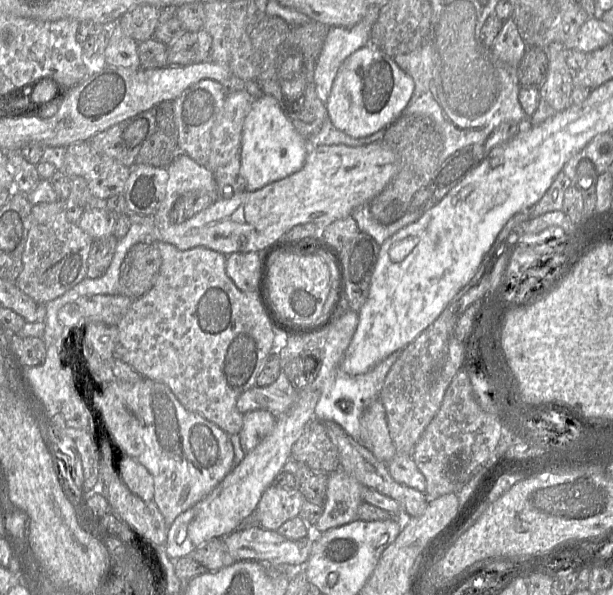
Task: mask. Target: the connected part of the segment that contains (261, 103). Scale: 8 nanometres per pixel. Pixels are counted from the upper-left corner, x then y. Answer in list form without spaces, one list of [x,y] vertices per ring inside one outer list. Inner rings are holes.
[[[263,94],[253,100],[242,131],[241,174],[246,181],[246,190],[259,190],[298,172],[305,164],[308,149],[308,139],[297,132],[275,98]]]

